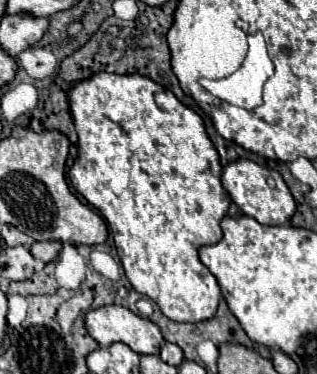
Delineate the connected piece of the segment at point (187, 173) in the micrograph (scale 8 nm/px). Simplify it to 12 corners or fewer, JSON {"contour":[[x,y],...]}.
{"contour":[[137,74],[71,84],[69,182],[167,318],[221,300],[231,198],[201,116]]}

